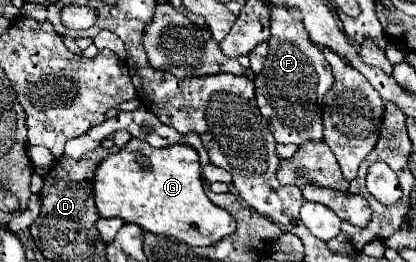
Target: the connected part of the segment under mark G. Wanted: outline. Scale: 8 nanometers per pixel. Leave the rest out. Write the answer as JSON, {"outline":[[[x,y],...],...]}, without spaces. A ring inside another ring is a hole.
{"outline":[[[132,138],[118,154],[110,154],[100,162],[94,178],[94,200],[102,218],[122,218],[124,222],[138,224],[152,234],[174,236],[190,246],[216,244],[220,238],[236,230],[236,218],[228,210],[212,204],[206,198],[204,182],[200,174],[198,152],[186,144],[174,144],[168,148],[152,148],[148,142]]]}

